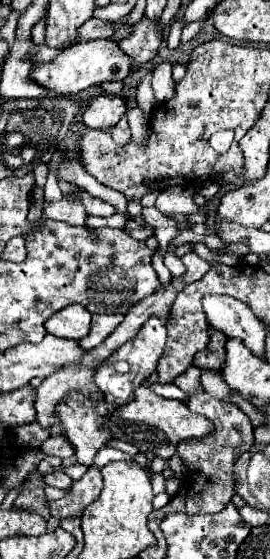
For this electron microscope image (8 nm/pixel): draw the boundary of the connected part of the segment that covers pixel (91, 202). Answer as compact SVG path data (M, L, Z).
M72 193L72 195L78 195L82 205L86 207L88 215L114 215L116 213L116 207L112 207L110 203L106 203L104 199L98 199L98 197L92 197L90 193Z

